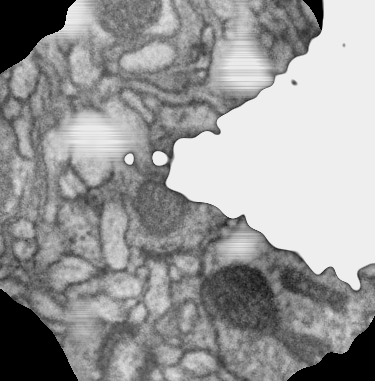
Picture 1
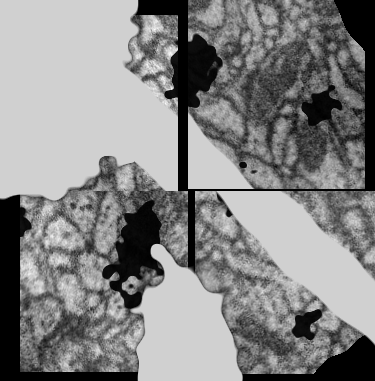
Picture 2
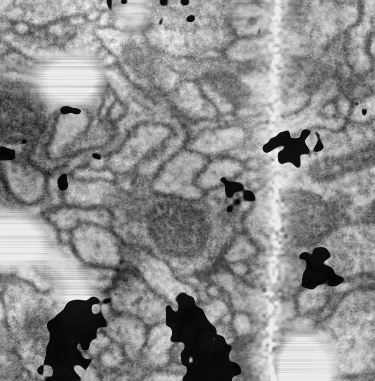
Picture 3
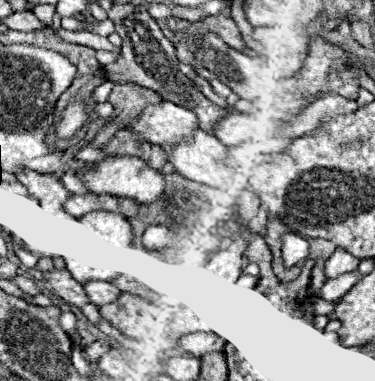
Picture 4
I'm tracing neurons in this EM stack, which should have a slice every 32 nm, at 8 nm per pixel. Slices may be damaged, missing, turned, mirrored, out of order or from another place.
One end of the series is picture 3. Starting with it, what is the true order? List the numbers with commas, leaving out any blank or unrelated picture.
3, 1, 2, 4

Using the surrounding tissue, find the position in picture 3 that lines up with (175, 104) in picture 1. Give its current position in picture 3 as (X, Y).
(119, 148)

